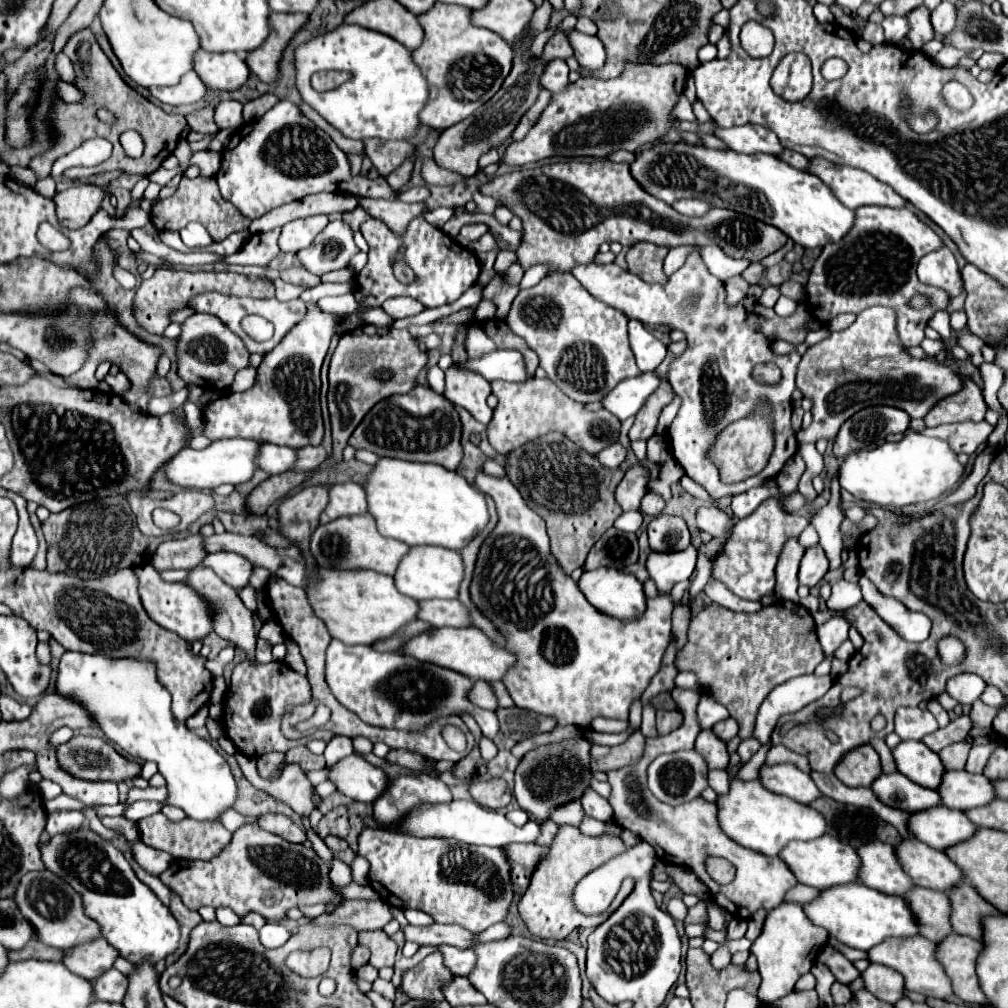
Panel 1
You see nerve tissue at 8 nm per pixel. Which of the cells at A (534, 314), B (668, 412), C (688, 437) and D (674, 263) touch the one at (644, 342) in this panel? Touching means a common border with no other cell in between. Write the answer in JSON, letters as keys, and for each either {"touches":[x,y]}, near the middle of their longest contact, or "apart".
{"A":{"touches":[631,349]},"B":"apart","C":{"touches":[638,319]},"D":"apart"}

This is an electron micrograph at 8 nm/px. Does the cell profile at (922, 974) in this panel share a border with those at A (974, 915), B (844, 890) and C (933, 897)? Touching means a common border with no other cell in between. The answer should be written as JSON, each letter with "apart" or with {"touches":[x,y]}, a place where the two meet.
{"A":"apart","B":{"touches":[892,936]},"C":{"touches":[926,938]}}

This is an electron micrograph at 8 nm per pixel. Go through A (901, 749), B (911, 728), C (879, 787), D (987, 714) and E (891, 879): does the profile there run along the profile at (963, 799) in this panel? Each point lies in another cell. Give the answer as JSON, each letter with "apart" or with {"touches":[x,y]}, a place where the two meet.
{"A":{"touches":[941,779]},"B":"apart","C":{"touches":[939,796]},"D":"apart","E":"apart"}

